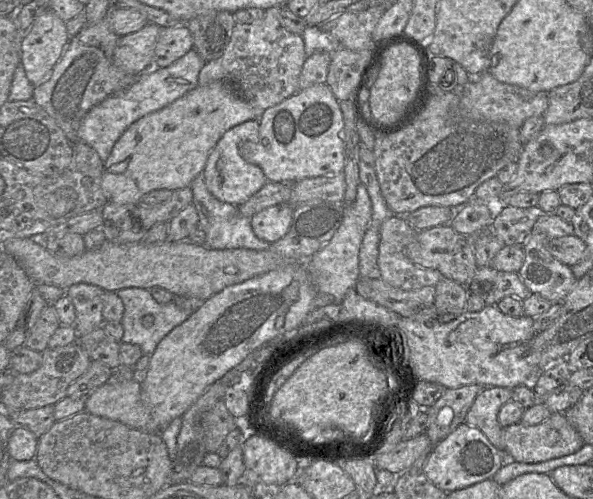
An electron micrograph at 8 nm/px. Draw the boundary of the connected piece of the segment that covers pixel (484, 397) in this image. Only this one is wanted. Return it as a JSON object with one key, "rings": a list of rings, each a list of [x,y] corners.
{"rings":[[[484,387],[476,396],[465,418],[466,424],[478,428],[503,454],[505,442],[497,416],[501,406],[511,398],[512,389]]]}

